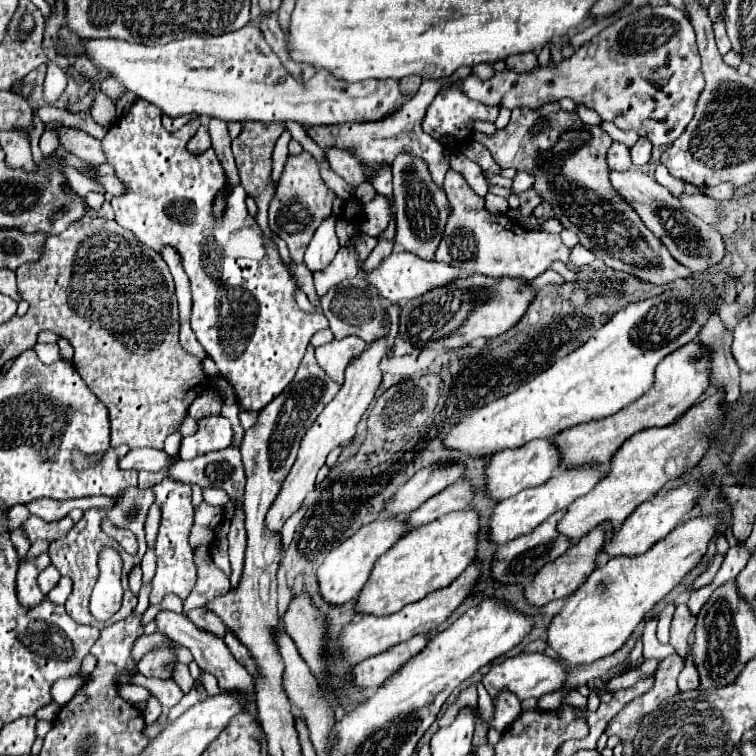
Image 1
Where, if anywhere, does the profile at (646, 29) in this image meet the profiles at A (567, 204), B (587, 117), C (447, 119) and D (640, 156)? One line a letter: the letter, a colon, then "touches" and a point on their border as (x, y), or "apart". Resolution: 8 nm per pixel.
A: touches (536, 107)
B: touches (594, 110)
C: touches (475, 100)
D: touches (648, 138)

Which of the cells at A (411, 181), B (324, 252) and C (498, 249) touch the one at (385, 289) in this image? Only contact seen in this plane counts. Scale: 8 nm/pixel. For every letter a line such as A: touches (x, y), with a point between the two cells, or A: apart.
A: touches (415, 254)
B: apart
C: touches (449, 265)

